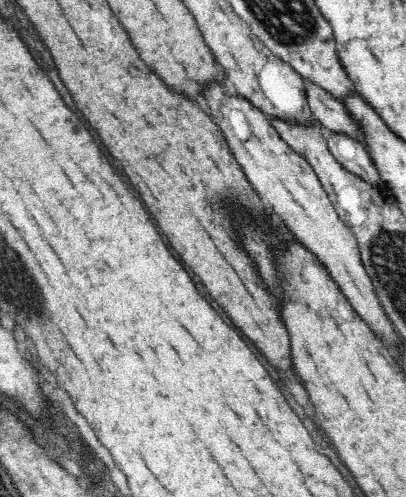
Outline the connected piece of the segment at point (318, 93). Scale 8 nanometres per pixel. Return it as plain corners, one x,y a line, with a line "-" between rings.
304,80
304,82
305,89
307,89
307,102
313,111
314,118
320,122
323,129
346,134
365,145
366,138
363,136
363,129
353,119
353,115
347,113
343,103
326,92
326,90
320,88
320,86
307,80

